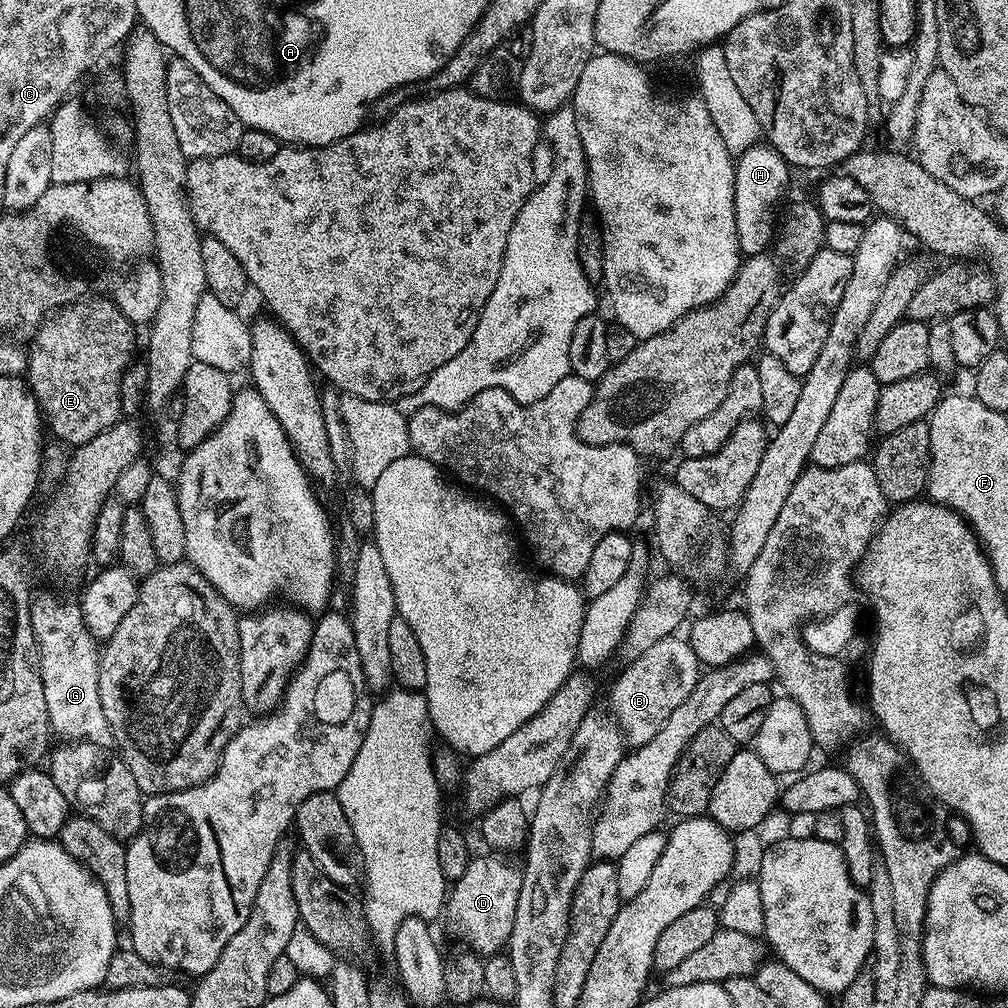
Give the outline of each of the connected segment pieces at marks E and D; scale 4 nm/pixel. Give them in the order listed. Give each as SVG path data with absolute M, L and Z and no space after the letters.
M89 298L81 299L74 304L65 304L63 308L56 309L45 319L44 323L36 330L35 336L31 337L30 345L27 349L28 364L26 371L26 383L36 398L37 404L43 419L46 421L46 428L49 433L52 432L60 440L65 440L71 446L79 446L90 442L90 438L98 438L98 434L102 434L102 430L106 430L110 426L114 426L117 420L121 419L122 409L120 406L120 383L122 382L122 374L128 368L128 365L133 363L136 352L136 332L137 329L128 321L122 314L122 310L118 310L118 306L111 300L88 300Z
M487 854L488 856L473 855L466 866L466 874L458 878L451 885L446 896L446 917L452 923L456 936L465 944L465 949L487 958L497 955L507 945L510 930L514 930L514 910L518 910L518 894L522 890L523 871L511 864L511 859L500 854Z

